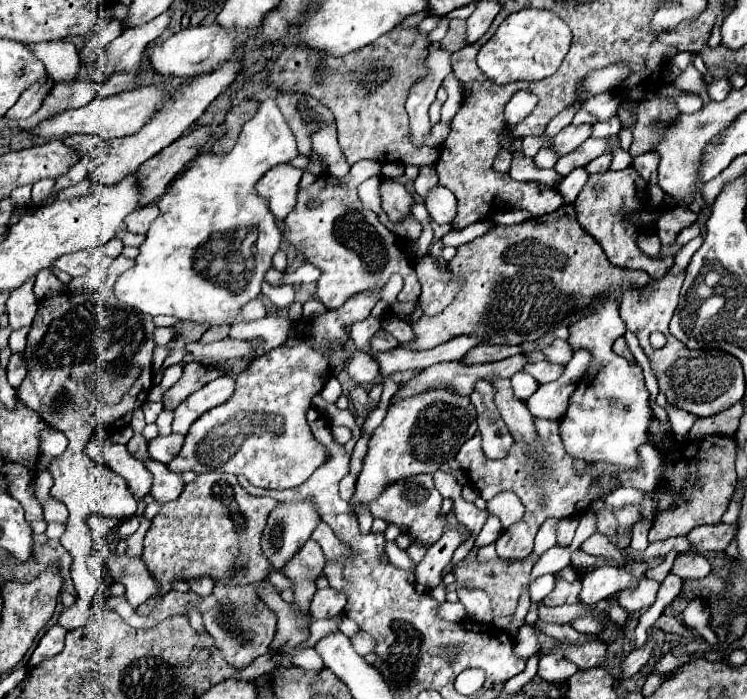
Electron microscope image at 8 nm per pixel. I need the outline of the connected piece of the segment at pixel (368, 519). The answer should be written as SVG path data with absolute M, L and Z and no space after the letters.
M358 505L356 515L358 515L358 521L360 521L360 531L362 533L368 533L370 527L372 527L372 515L370 515L368 507L366 505Z

